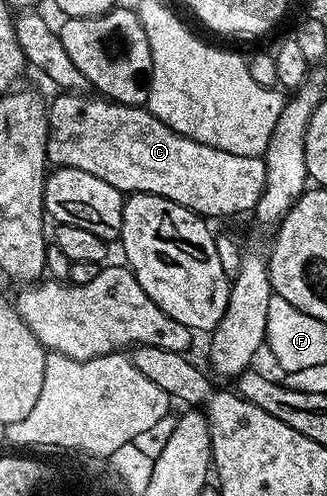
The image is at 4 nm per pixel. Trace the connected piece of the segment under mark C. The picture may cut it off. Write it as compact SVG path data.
M57 94L53 104L48 105L47 115L49 117L49 141L47 142L48 163L59 168L74 168L75 170L87 170L98 174L107 174L107 179L111 186L118 188L123 194L134 192L146 192L167 198L187 210L196 212L202 218L209 216L237 216L240 212L252 213L257 207L259 198L265 189L265 162L261 156L244 156L243 154L231 154L227 150L219 150L215 146L207 146L203 142L195 142L183 134L176 132L171 126L167 126L158 116L153 115L148 107L133 107L131 105L121 105L106 98L96 98L92 100L89 94Z

